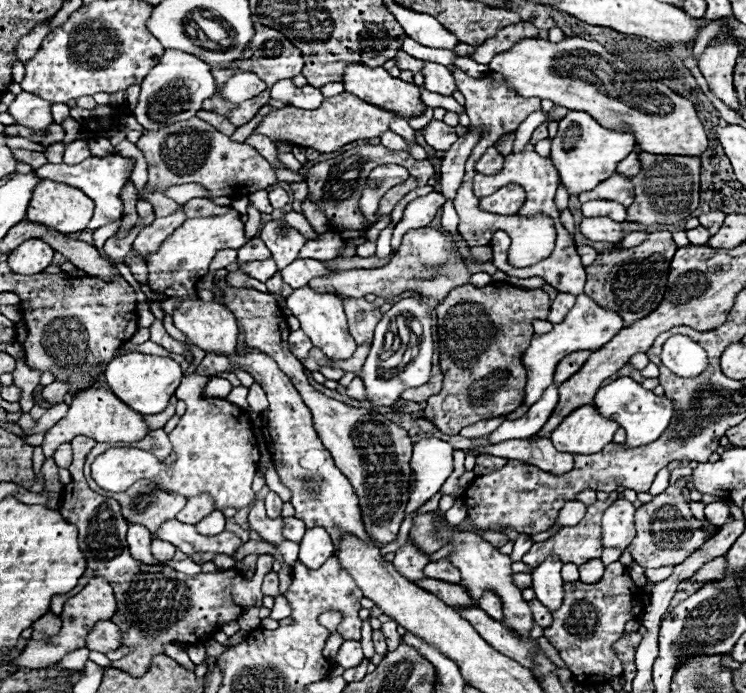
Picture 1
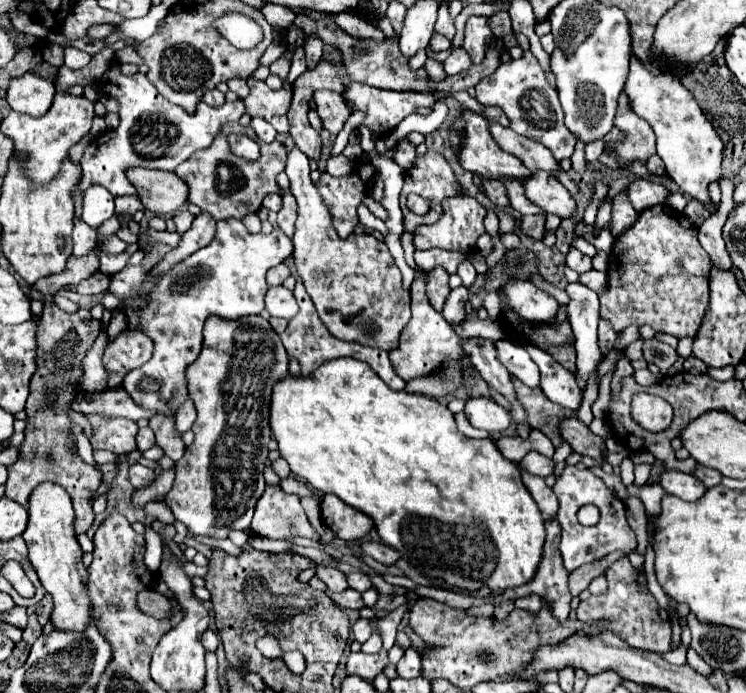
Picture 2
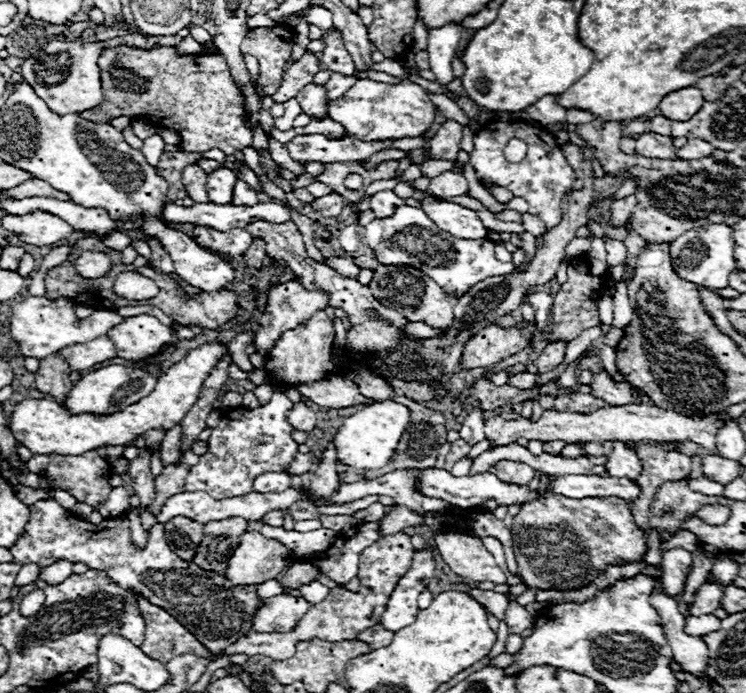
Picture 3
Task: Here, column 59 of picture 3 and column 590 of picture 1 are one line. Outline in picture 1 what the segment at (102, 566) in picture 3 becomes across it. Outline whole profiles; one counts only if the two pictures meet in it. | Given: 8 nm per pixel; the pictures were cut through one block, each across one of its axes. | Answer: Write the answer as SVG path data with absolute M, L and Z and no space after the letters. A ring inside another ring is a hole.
M612 492L612 494L608 496L608 500L604 500L604 502L596 500L594 504L590 504L588 510L586 510L584 520L582 520L580 524L576 524L576 526L562 526L556 536L548 538L548 540L544 540L544 542L532 544L532 548L526 552L526 556L522 558L522 562L526 562L530 568L534 568L534 566L538 566L544 558L556 554L556 556L560 556L560 560L562 560L564 564L566 564L566 562L572 562L572 564L580 566L580 564L584 564L584 562L590 562L590 560L594 560L594 558L600 558L600 554L602 554L602 544L600 544L600 520L602 520L602 512L604 512L616 498L618 498L618 492Z

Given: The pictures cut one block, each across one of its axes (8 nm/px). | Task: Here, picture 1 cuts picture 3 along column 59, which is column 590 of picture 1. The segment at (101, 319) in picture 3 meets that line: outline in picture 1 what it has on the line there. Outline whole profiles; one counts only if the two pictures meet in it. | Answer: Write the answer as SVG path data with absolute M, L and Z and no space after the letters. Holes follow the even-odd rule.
M586 294L576 296L576 302L572 310L568 312L568 316L560 324L554 324L554 328L548 334L532 338L530 346L526 348L526 352L522 356L522 362L528 370L524 404L532 406L534 400L538 400L542 396L542 392L554 382L552 380L554 368L564 356L568 356L570 352L578 352L578 350L598 350L598 348L602 348L602 344L610 342L622 328L624 328L622 318L616 312L608 312L606 308L602 308L594 300L590 300Z

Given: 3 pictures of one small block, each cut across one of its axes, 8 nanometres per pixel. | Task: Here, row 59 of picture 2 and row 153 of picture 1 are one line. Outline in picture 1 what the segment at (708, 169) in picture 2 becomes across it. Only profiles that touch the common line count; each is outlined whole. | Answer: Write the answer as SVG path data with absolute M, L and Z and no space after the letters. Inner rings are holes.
M636 152L626 156L626 160L622 160L616 166L616 174L622 174L622 176L636 176L638 172L640 172L640 162L638 162L638 154Z

